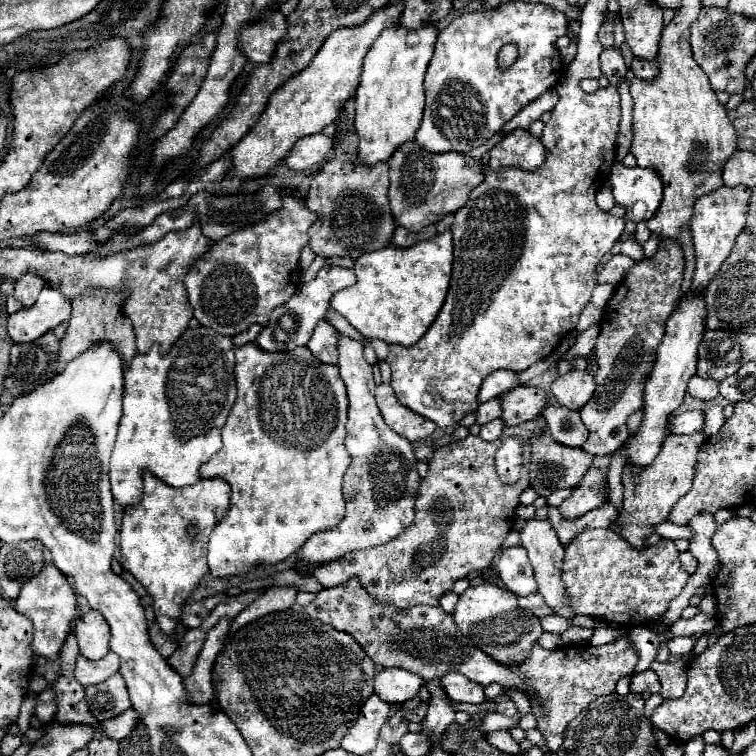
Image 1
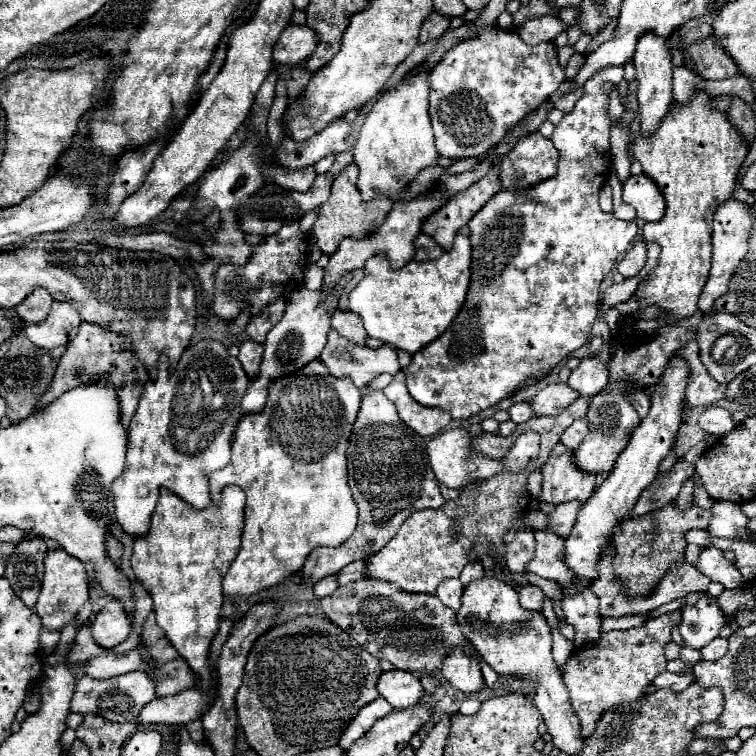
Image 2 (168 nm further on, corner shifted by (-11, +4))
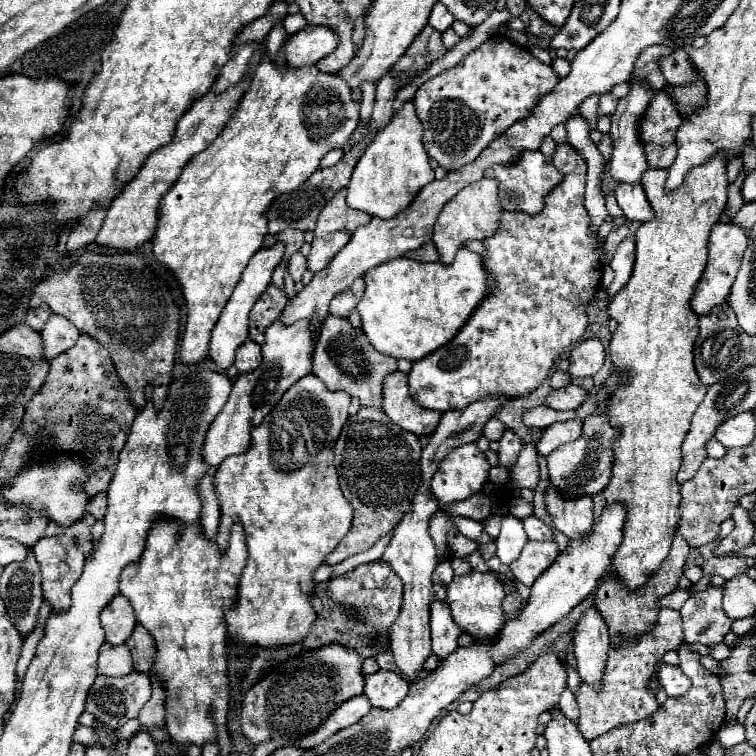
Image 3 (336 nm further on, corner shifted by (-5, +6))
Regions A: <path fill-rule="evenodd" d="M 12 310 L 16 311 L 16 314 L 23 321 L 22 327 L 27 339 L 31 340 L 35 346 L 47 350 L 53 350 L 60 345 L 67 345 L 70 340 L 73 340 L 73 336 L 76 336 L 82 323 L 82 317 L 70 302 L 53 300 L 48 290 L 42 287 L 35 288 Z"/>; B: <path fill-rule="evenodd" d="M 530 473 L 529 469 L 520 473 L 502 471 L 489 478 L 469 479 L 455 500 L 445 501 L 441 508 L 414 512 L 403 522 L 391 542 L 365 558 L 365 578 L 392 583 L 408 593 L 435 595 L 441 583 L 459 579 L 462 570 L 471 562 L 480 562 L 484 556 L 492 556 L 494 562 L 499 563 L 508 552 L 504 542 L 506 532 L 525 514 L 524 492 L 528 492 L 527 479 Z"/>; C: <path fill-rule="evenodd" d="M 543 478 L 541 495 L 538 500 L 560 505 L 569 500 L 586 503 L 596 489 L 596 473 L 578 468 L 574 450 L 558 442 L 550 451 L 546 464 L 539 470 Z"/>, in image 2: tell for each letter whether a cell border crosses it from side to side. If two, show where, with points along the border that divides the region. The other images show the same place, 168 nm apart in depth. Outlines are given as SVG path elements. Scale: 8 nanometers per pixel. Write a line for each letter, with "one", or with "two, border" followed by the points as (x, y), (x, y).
A: two, border (53, 300), (49, 311), (41, 321), (25, 321), (23, 323)
B: one
C: one

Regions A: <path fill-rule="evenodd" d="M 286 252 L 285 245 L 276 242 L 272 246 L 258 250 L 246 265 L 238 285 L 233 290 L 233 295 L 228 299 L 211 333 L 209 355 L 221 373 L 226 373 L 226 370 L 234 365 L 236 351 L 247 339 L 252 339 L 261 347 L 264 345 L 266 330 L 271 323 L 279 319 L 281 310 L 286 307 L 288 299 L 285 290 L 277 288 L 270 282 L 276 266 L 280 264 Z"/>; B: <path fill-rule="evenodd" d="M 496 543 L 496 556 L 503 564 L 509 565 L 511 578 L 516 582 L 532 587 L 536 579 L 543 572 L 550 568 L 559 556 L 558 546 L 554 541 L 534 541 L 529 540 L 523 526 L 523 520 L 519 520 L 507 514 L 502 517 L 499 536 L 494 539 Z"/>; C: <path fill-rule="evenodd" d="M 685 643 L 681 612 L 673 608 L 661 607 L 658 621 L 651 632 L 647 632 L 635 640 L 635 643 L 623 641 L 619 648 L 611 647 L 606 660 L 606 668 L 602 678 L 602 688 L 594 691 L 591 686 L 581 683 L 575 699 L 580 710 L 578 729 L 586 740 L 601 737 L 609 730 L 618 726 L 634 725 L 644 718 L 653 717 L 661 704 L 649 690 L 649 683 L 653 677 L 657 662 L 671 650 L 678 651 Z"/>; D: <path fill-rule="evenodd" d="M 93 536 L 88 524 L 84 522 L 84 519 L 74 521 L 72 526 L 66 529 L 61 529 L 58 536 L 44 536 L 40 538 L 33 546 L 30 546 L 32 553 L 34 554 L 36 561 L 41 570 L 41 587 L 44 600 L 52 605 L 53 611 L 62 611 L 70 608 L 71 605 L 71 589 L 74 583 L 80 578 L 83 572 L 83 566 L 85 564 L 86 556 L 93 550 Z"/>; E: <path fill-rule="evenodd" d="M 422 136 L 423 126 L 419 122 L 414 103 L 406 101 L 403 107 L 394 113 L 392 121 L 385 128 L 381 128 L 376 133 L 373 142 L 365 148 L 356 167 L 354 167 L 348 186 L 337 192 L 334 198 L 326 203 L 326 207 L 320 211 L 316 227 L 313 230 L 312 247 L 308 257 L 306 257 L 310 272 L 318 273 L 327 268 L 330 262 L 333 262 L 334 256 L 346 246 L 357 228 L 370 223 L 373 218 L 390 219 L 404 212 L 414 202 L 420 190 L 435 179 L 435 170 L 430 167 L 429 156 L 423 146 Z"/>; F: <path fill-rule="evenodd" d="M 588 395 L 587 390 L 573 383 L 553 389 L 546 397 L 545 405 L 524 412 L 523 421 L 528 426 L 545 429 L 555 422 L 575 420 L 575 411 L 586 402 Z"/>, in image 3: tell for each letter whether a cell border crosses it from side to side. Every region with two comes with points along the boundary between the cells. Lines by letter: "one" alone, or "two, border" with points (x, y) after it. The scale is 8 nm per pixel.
A: two, border (270, 282), (248, 314), (249, 338)
B: two, border (529, 541), (523, 546), (517, 558), (509, 565)
C: one
D: one
E: two, border (346, 188), (347, 204), (353, 209), (360, 209), (373, 217)
F: two, border (545, 405), (556, 410), (574, 411)

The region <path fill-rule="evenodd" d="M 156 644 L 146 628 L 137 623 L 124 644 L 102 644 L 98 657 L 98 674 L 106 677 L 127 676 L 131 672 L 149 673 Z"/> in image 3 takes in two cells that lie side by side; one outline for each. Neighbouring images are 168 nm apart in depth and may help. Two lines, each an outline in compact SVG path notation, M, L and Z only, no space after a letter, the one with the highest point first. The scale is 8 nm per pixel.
M137 623L136 629L125 643L133 656L134 671L149 673L156 651L154 638Z
M102 644L98 657L98 674L106 677L127 676L134 671L133 656L124 644Z

